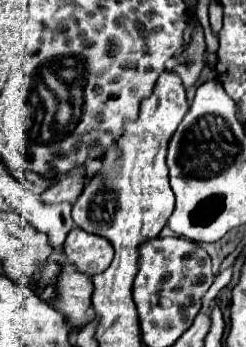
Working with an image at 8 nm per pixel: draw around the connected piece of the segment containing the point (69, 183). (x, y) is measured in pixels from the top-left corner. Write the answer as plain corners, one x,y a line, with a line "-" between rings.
84,166
72,170
62,182
58,182
58,184
52,186
50,190
46,190
40,200
42,200
44,204
60,204
60,202
74,204
76,198
82,194
82,188
84,188
84,184
82,184
84,172
86,172

